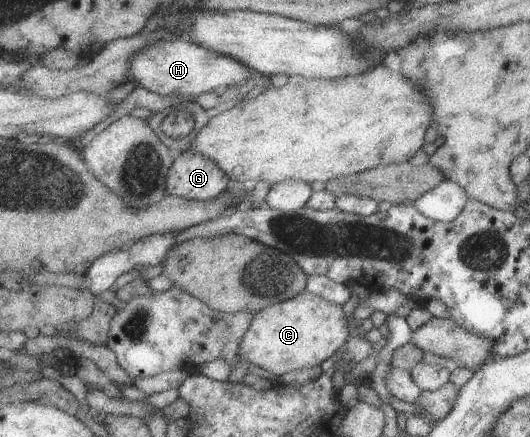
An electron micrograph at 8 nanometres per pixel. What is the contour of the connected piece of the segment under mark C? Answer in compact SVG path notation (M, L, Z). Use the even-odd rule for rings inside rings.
M309 291L293 299L267 306L255 314L251 329L243 337L240 355L276 376L321 365L347 339L349 331L341 305L335 305Z

